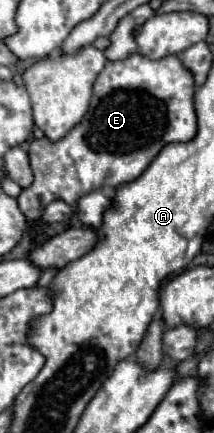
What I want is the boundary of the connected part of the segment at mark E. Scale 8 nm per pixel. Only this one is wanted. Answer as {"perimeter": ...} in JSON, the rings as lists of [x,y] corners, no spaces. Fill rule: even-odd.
{"perimeter":[[[131,54],[127,60],[107,62],[105,70],[95,80],[91,106],[85,118],[59,142],[51,142],[47,138],[31,142],[29,162],[33,168],[35,182],[31,188],[25,188],[17,198],[21,212],[27,216],[27,220],[39,220],[43,210],[57,198],[73,206],[81,196],[93,192],[95,188],[121,186],[135,180],[165,144],[189,142],[195,138],[197,116],[193,106],[193,94],[193,74],[181,64],[179,56],[151,60],[143,54]]]}

